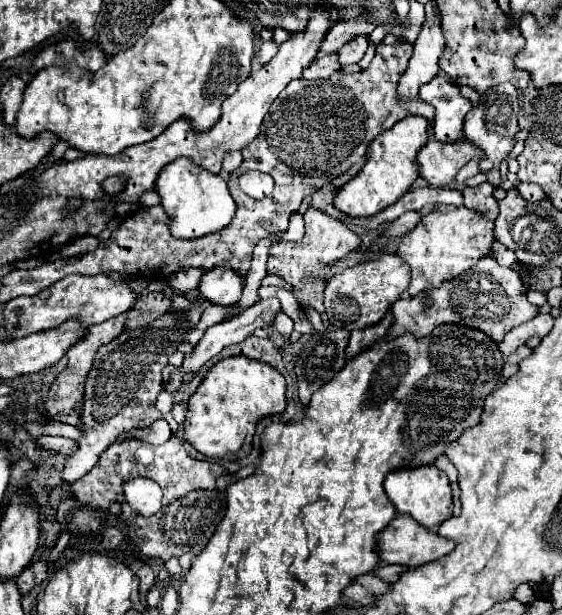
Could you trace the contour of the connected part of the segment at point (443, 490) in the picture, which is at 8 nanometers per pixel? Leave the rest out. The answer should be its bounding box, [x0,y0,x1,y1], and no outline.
[385,465,453,531]

